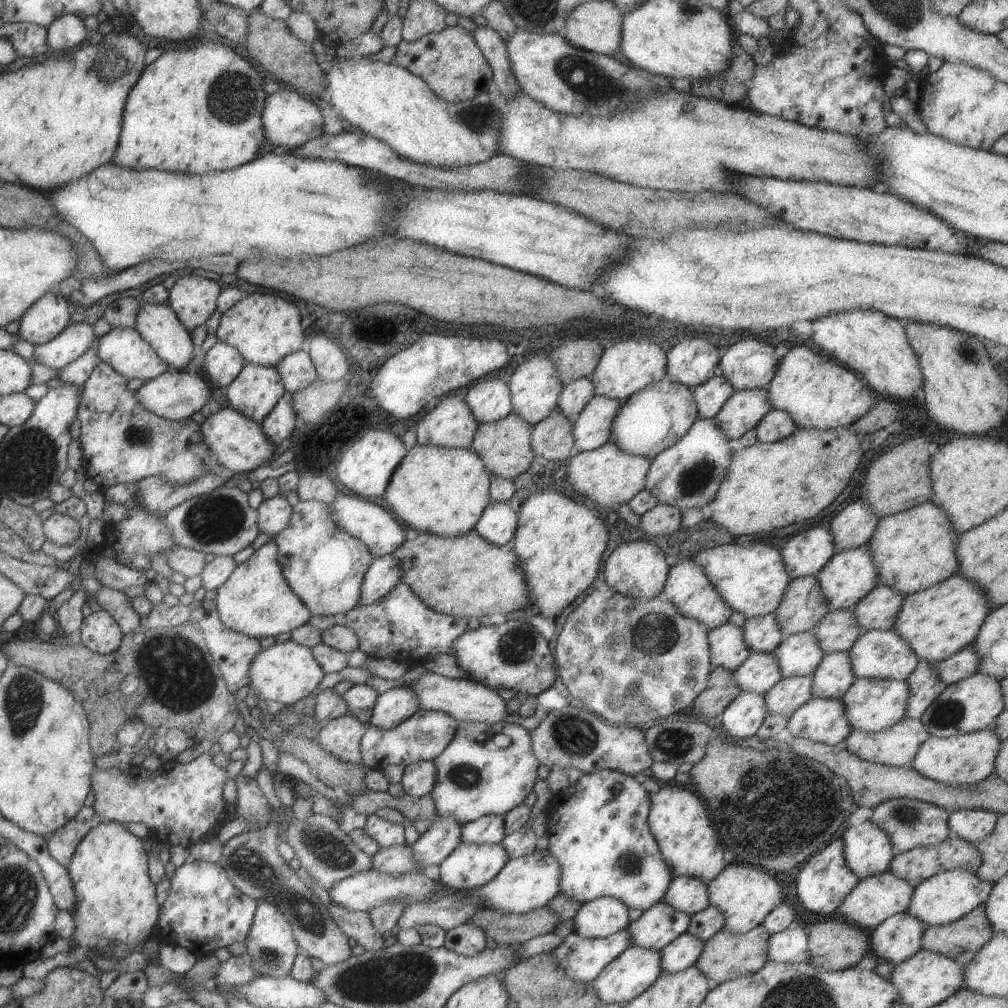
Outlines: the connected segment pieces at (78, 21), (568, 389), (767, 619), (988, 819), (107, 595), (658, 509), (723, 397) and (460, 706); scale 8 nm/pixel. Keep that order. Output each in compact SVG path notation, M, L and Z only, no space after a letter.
M62 14L47 27L47 42L57 54L68 48L76 48L90 41L89 30L82 18L74 14Z
M590 377L574 380L564 387L558 409L564 416L575 419L594 396L594 384Z
M776 614L746 619L744 640L746 646L754 652L772 652L783 642L782 630L776 624Z
M961 809L950 812L948 824L953 836L978 844L996 827L998 814L988 810Z
M102 586L98 592L89 594L89 600L91 598L118 622L123 634L128 634L141 625L141 617L134 611L131 599L123 591Z
M657 505L640 518L640 529L652 537L675 534L682 526L682 515L676 506Z
M721 374L709 379L708 383L694 388L694 400L698 406L699 419L714 419L734 392L736 392L734 386Z
M421 670L418 680L414 680L409 686L420 700L420 709L444 712L458 722L475 721L492 724L504 722L510 715L506 706L507 702L501 697L498 689L492 690L492 688L471 679L450 679Z

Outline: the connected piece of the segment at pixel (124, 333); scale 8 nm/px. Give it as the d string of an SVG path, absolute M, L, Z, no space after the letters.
M112 328L98 339L99 360L129 380L154 380L171 369L134 328Z

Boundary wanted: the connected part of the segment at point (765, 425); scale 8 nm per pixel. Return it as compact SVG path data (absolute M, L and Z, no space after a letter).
M774 408L760 420L755 430L759 443L774 443L788 438L797 428L788 412Z

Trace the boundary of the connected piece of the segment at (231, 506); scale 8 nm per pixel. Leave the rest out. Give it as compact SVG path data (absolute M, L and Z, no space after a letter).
M224 486L216 488L213 492L190 498L179 506L172 508L172 510L164 514L164 524L172 532L172 538L174 538L176 545L204 552L206 555L212 553L214 556L233 557L236 553L252 545L261 532L258 529L258 516L258 510L252 508L249 504L248 494L237 487Z

